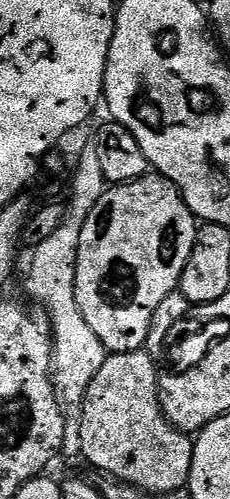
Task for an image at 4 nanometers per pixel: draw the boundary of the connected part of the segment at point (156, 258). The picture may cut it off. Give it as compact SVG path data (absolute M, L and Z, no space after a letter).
M148 176L139 178L135 182L112 185L103 193L101 200L97 200L93 212L89 212L89 216L81 228L81 244L77 252L77 280L75 281L75 287L77 288L77 304L81 308L81 316L85 316L85 324L89 324L89 328L93 328L93 332L97 332L101 344L105 344L105 348L110 353L133 352L146 347L153 312L156 310L157 304L161 304L161 300L165 300L165 296L169 296L169 292L179 288L181 272L185 272L185 264L193 252L196 229L197 219L192 214L191 209L183 202L183 195L168 178L162 176Z

